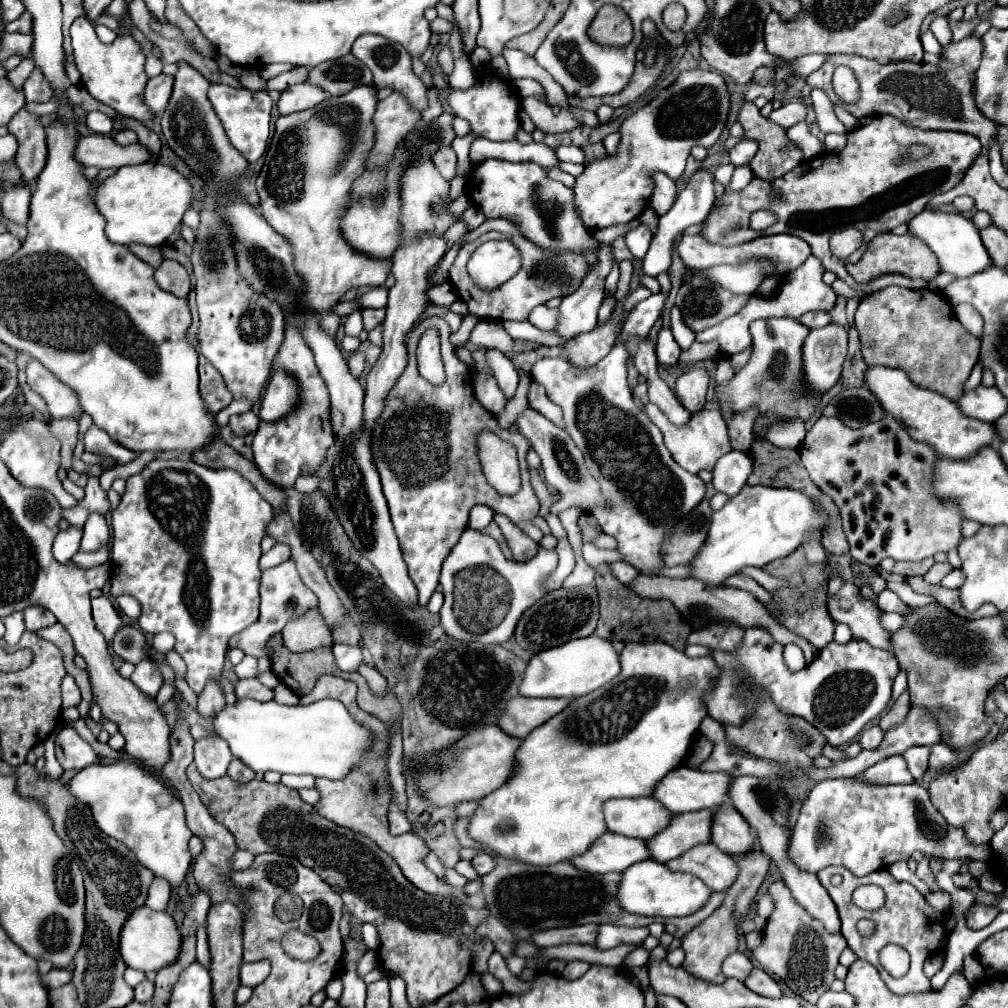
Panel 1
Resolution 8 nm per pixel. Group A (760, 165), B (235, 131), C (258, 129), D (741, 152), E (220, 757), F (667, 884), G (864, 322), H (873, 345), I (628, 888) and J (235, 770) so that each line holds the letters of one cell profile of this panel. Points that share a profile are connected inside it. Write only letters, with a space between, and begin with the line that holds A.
A
B C
D
E
F I
G H
J

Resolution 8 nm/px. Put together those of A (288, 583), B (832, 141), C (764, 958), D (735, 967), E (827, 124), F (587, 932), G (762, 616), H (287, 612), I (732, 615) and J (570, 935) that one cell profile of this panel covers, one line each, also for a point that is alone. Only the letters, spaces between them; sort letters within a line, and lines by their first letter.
A H
B
C
D
E
F J
G I

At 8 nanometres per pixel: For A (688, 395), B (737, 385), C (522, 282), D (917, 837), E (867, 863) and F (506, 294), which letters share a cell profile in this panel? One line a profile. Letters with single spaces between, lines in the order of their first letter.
A
B
C F
D E

